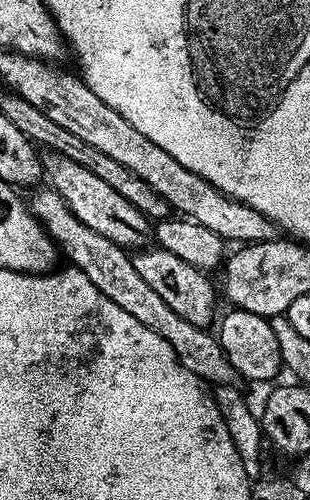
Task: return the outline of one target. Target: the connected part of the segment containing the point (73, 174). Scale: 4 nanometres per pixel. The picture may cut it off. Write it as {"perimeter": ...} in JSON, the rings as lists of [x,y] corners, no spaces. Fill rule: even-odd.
{"perimeter":[[[52,151],[46,157],[42,162],[49,186],[60,194],[72,213],[86,227],[128,251],[145,248],[149,244],[152,237],[149,218],[128,203],[118,191],[112,190],[104,179],[97,178],[88,168],[81,167],[80,163],[73,163],[60,153]]]}

